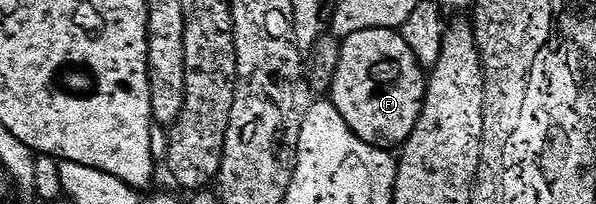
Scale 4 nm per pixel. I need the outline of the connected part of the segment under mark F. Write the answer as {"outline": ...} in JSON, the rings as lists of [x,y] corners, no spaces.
{"outline":[[[388,27],[384,29],[368,29],[351,34],[341,42],[341,58],[339,71],[335,71],[335,83],[331,90],[331,100],[343,115],[347,127],[359,139],[368,145],[378,147],[400,146],[411,135],[415,123],[421,114],[421,105],[425,101],[426,74],[418,65],[415,55],[411,55],[411,47],[402,39],[400,32]]]}

